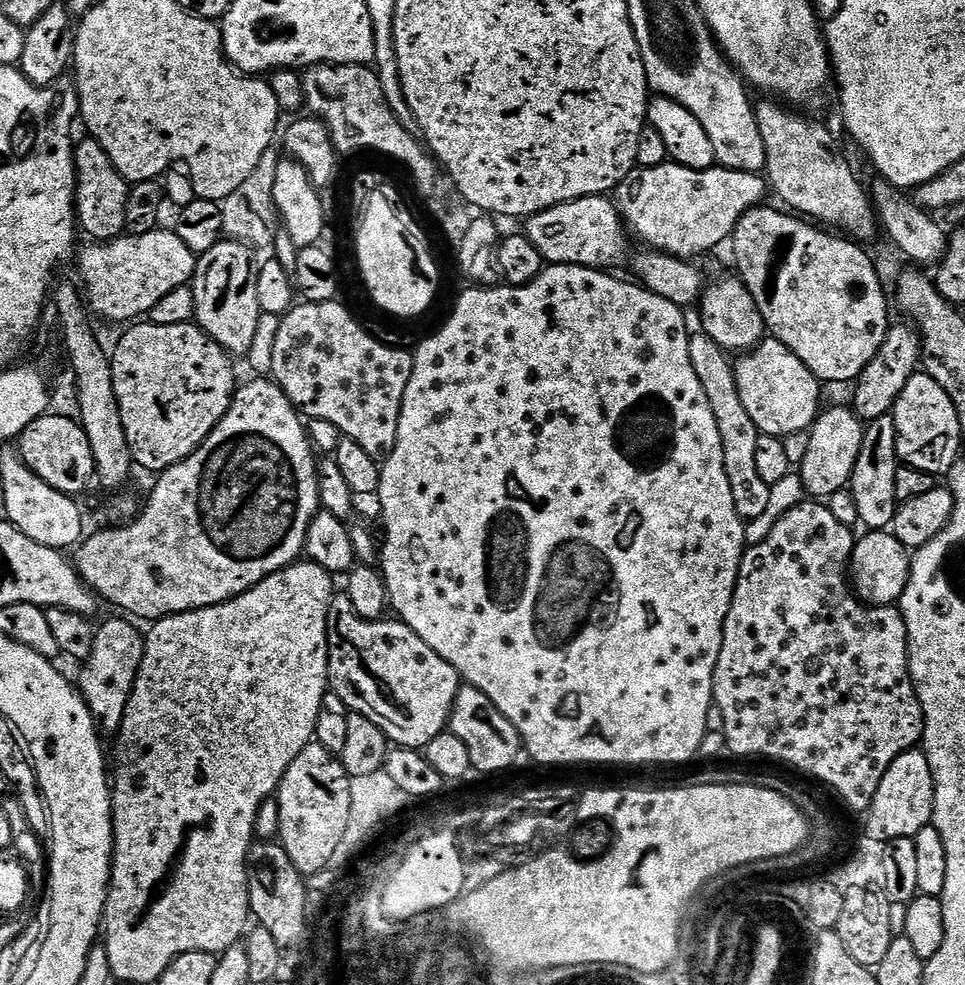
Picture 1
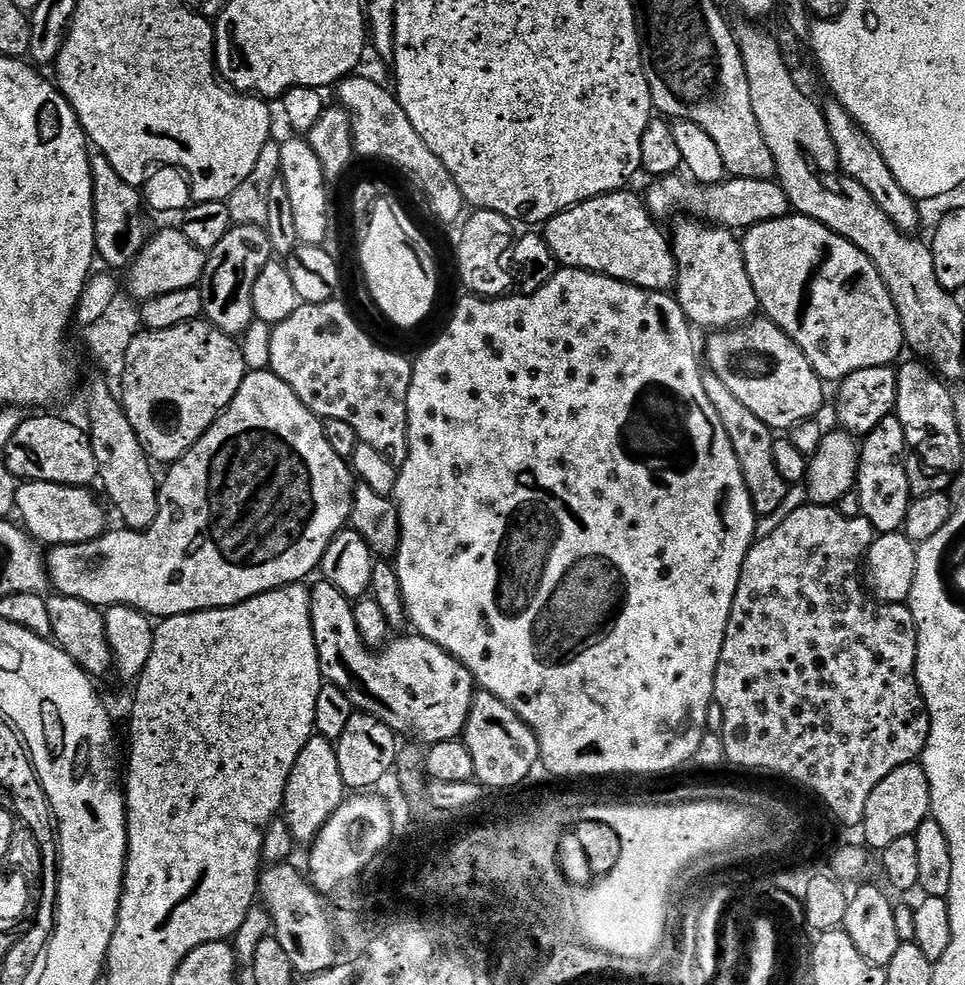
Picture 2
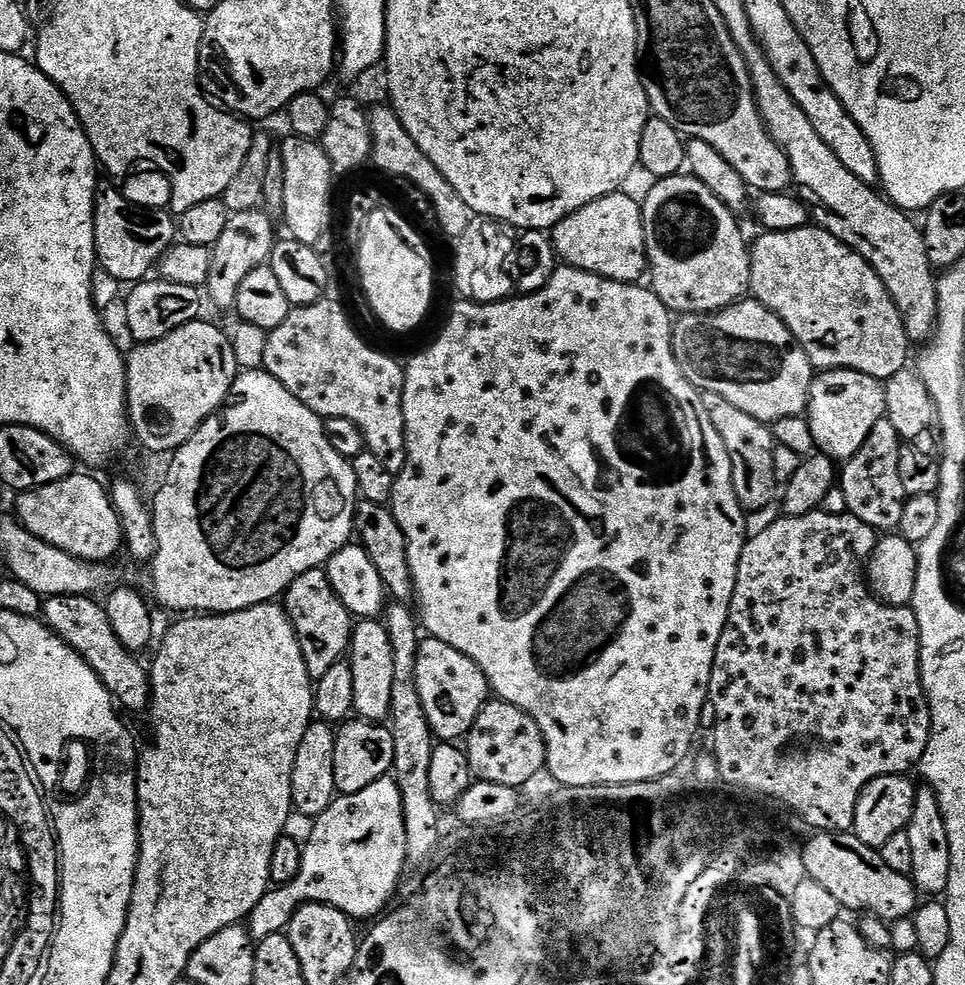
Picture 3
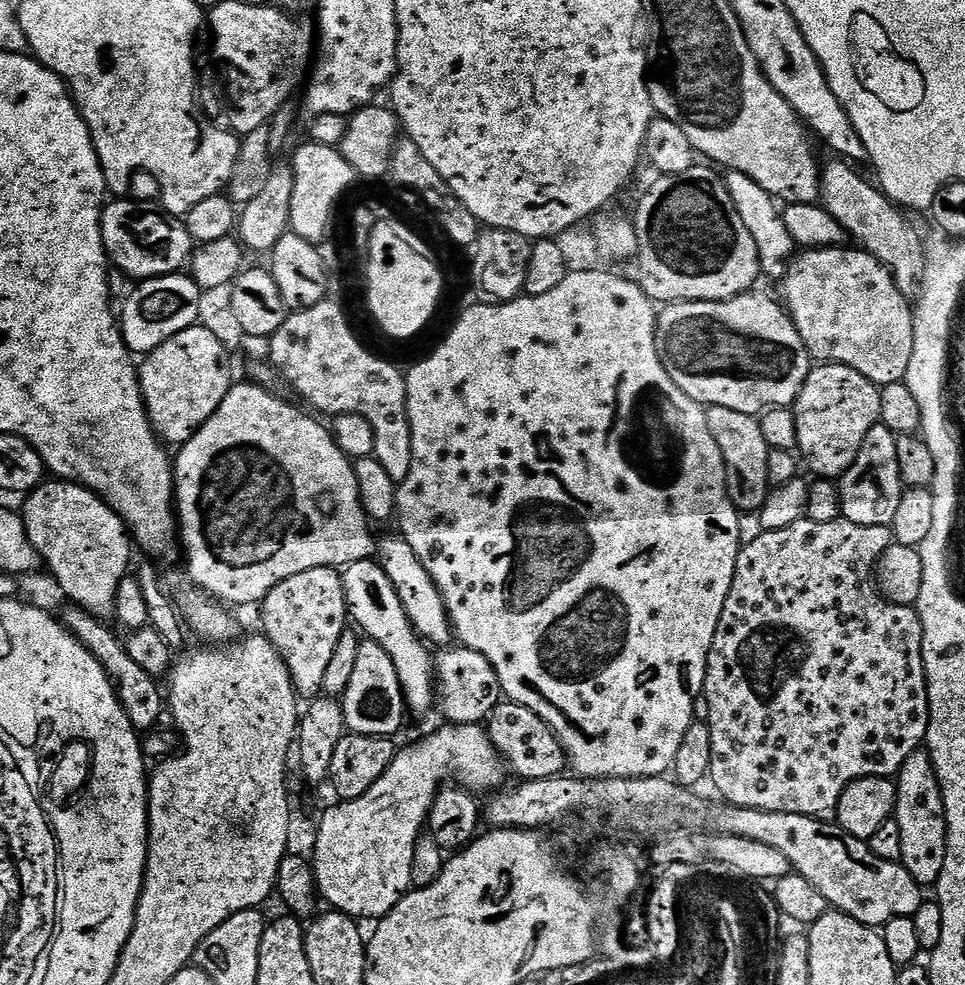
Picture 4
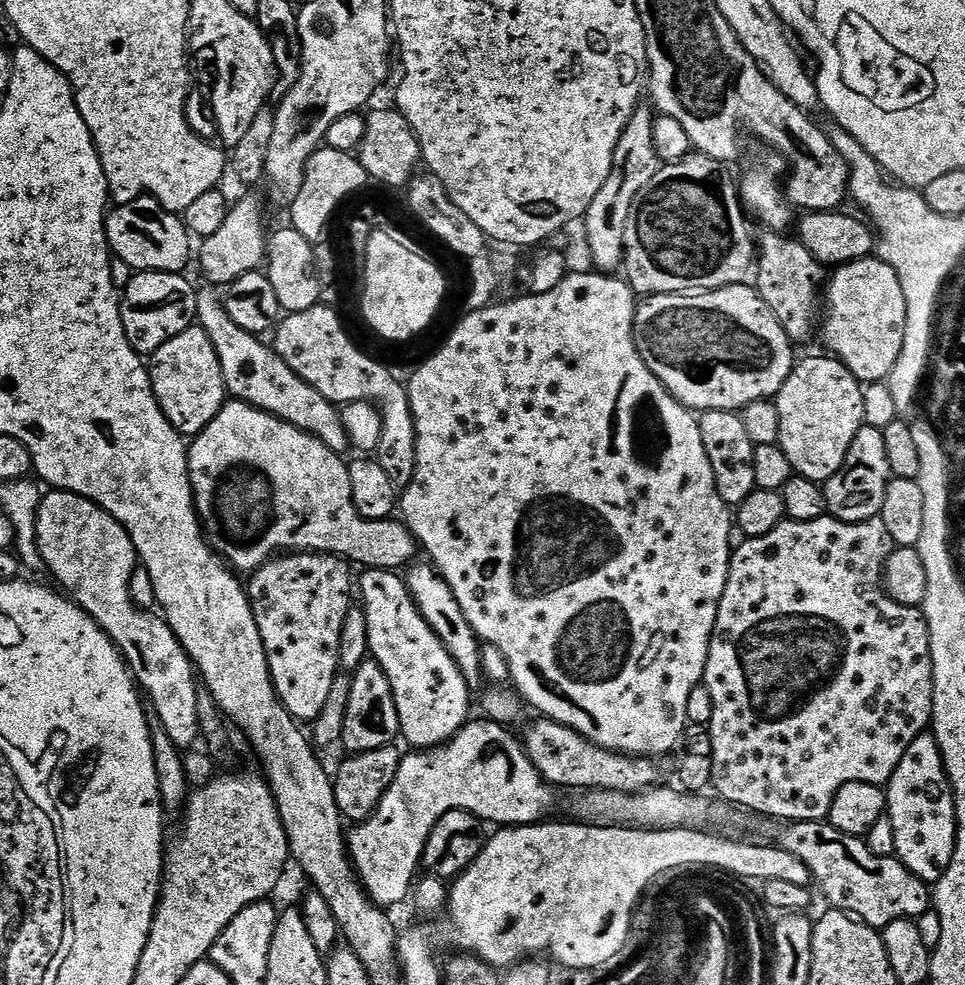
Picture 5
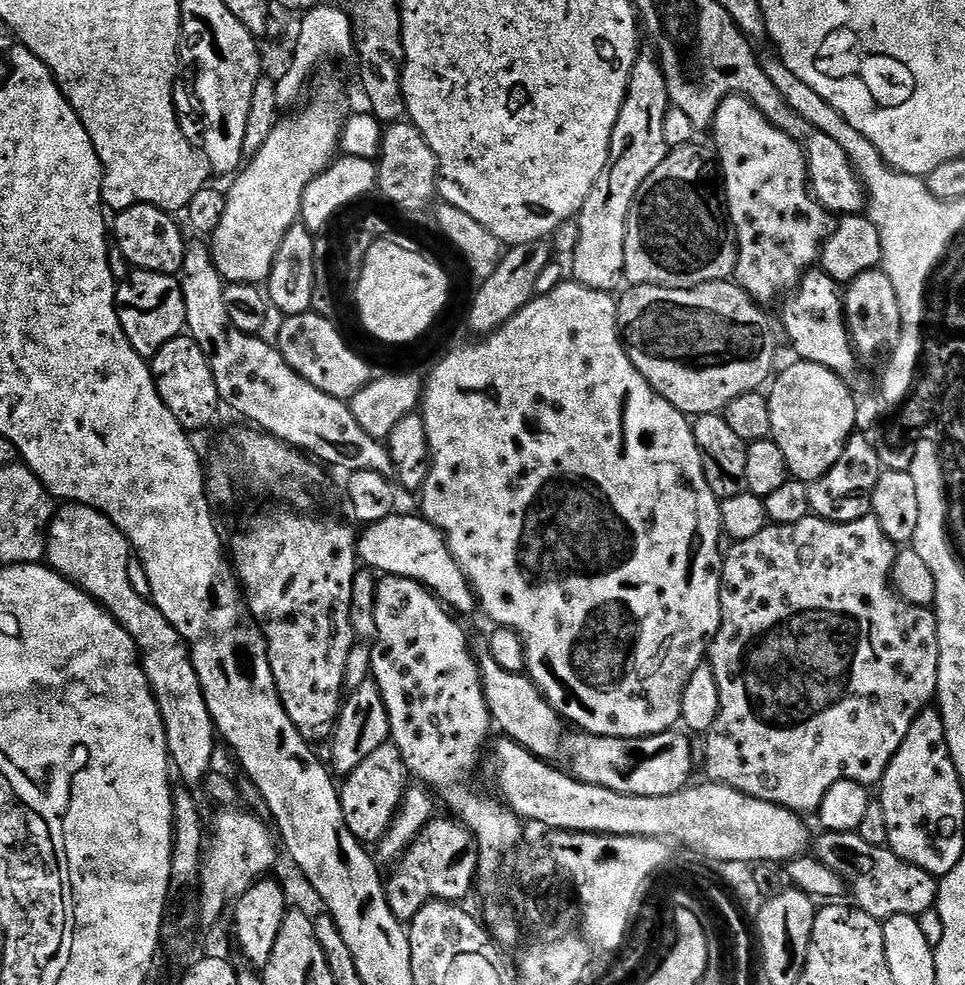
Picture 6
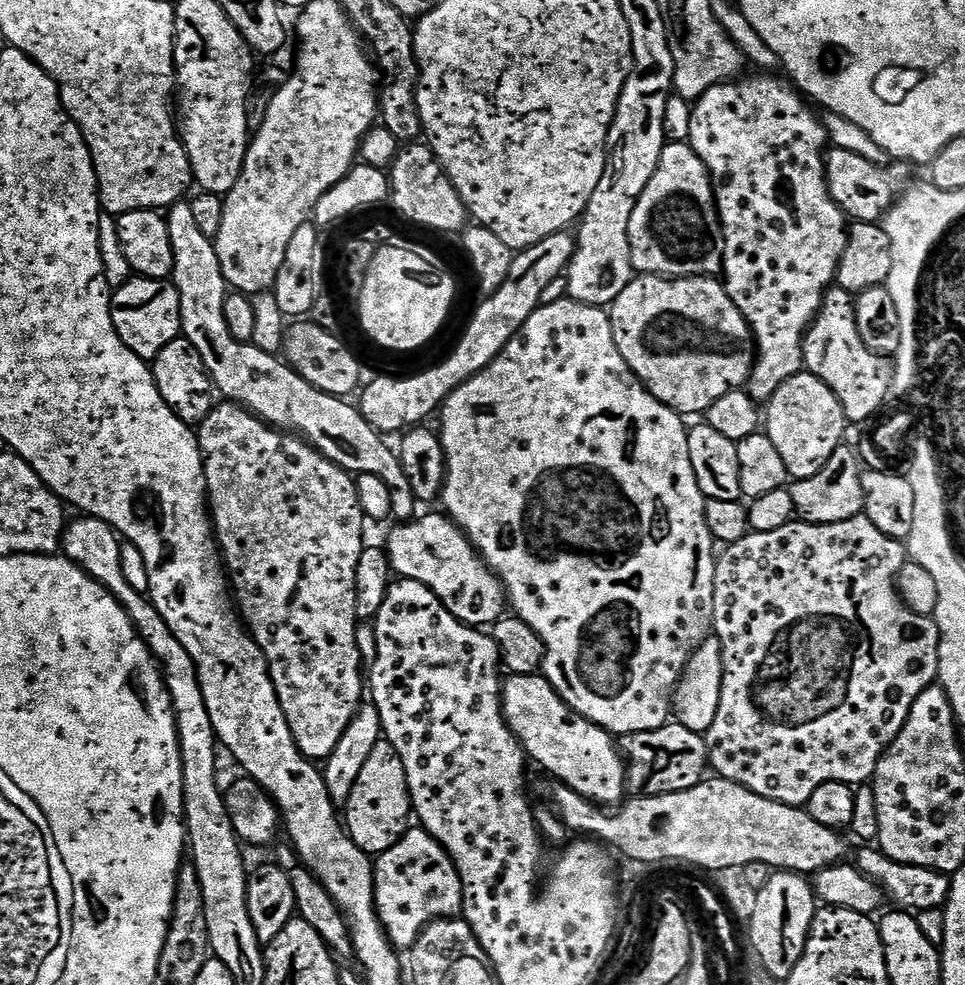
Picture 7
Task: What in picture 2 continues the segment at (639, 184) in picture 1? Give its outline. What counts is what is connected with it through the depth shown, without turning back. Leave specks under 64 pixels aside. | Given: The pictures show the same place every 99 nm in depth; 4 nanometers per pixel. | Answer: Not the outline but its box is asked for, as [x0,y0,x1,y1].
[646,174,790,230]

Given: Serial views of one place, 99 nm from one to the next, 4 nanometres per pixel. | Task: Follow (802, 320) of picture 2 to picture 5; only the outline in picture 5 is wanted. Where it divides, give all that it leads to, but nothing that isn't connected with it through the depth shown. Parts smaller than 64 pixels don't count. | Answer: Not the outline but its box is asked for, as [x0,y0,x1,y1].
[822,258,906,377]

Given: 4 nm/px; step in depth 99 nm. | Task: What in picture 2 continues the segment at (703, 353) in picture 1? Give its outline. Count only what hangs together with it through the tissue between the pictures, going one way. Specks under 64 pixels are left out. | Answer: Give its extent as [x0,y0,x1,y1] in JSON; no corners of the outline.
[704,370,786,517]

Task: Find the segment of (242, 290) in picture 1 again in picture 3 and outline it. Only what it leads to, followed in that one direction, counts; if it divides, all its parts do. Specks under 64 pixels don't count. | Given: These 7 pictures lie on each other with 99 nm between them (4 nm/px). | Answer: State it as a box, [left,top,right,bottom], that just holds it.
[206,210,278,309]

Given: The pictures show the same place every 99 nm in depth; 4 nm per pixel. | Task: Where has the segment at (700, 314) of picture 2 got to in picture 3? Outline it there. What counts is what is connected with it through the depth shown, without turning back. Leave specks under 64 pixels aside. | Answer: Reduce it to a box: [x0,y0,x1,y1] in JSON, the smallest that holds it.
[643,174,752,314]

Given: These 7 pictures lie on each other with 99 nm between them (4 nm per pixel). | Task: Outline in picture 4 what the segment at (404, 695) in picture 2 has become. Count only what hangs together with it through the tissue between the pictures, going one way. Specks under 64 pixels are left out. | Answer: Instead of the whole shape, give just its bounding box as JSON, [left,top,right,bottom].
[258,568,502,725]

